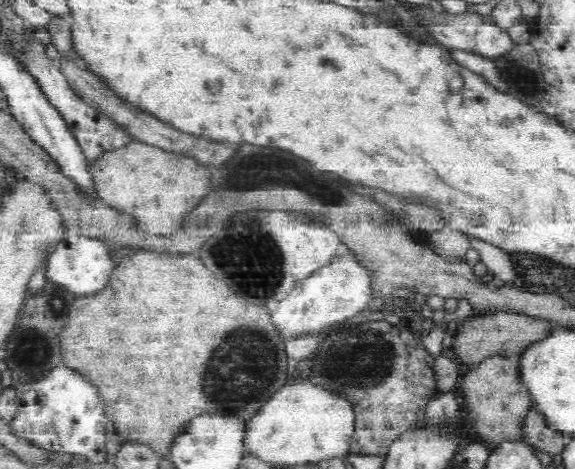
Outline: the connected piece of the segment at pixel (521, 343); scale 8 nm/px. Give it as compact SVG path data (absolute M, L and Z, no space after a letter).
M499 312L494 314L473 314L473 316L456 333L455 352L459 357L459 362L467 364L477 364L494 353L524 353L528 347L535 342L544 340L554 332L558 325L552 319L544 317L530 316L524 313Z

